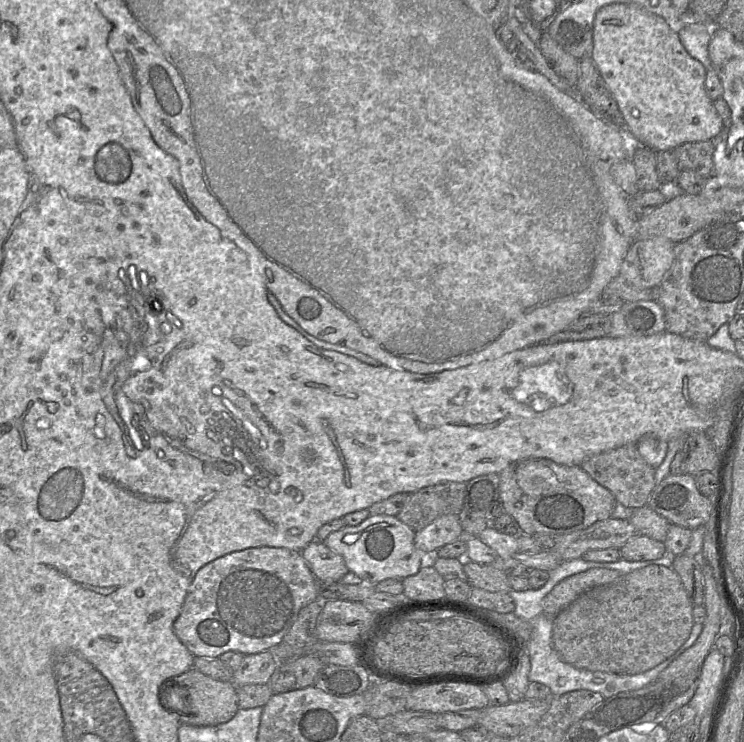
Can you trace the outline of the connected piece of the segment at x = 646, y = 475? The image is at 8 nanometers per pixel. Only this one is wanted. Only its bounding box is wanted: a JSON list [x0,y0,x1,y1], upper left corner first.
[580,444,655,508]

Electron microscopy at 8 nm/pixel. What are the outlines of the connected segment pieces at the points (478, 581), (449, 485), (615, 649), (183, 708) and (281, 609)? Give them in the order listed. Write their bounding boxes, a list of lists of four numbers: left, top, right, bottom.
[[463,560,512,592],[396,482,466,532],[552,565,694,675],[163,667,239,726],[173,547,317,658]]

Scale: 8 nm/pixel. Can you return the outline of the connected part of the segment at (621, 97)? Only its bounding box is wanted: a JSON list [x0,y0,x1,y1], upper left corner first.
[590,3,723,152]

